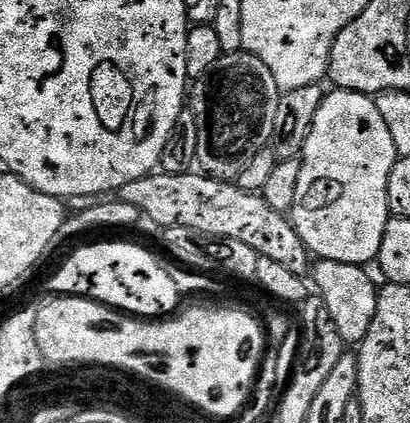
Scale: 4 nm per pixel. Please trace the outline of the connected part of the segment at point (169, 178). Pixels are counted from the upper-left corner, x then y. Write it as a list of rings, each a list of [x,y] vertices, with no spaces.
[[[154,173],[123,185],[119,199],[128,205],[135,205],[135,209],[146,220],[149,218],[157,229],[182,227],[211,237],[243,241],[243,245],[251,245],[251,249],[255,249],[258,257],[276,261],[277,264],[284,265],[290,273],[302,277],[310,274],[311,252],[303,237],[299,237],[299,233],[293,228],[292,218],[271,209],[264,194],[245,191],[236,182],[214,179],[212,175],[204,173]]]

